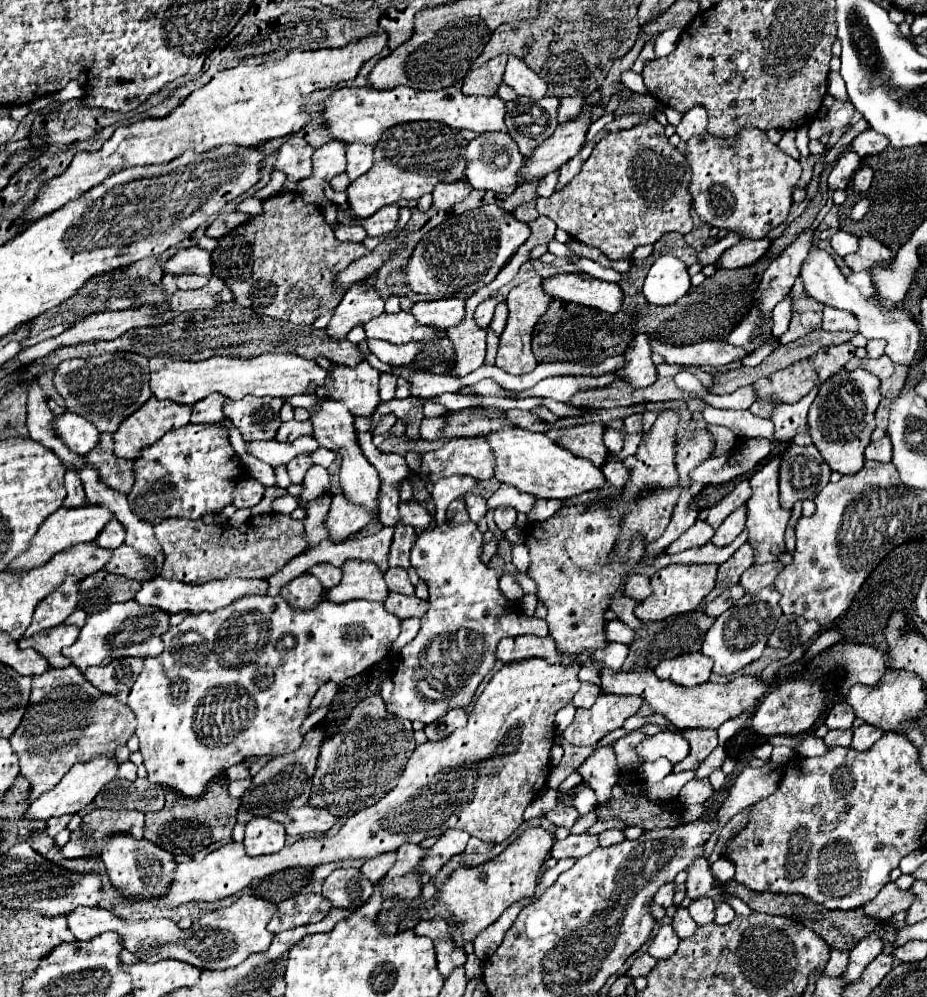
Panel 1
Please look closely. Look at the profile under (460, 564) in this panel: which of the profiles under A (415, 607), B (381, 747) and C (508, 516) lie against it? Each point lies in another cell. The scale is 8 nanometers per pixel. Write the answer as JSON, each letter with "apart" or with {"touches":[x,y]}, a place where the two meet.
{"A":{"touches":[427,610]},"B":{"touches":[396,715]},"C":"apart"}

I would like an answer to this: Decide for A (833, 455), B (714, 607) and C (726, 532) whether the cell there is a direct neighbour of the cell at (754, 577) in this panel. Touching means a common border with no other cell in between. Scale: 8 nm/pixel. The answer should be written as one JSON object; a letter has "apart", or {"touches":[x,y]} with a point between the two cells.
{"A":"apart","B":{"touches":[742,588]},"C":"apart"}

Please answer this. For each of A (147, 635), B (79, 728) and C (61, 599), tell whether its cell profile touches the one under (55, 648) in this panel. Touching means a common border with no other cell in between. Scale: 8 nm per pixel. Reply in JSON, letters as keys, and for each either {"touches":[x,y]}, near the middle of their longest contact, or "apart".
{"A":{"touches":[70,645]},"B":{"touches":[60,668]},"C":{"touches":[44,629]}}

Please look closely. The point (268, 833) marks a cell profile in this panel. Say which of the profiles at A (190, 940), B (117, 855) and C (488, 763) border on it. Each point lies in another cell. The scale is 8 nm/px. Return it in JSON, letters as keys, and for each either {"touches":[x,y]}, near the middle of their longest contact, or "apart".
{"A":"apart","B":"apart","C":{"touches":[261,854]}}

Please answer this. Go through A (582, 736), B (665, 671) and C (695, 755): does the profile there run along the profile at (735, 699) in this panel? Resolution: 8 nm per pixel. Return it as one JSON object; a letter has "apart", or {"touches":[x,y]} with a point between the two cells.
{"A":{"touches":[623,695]},"B":{"touches":[676,682]},"C":{"touches":[700,727]}}

